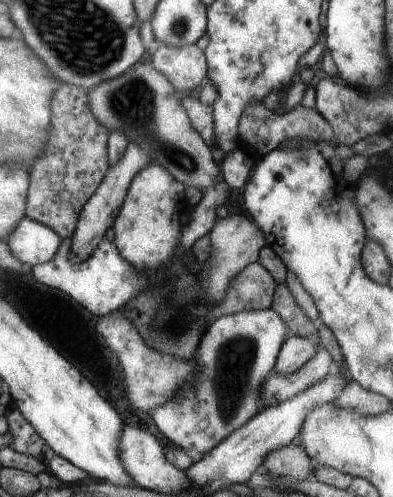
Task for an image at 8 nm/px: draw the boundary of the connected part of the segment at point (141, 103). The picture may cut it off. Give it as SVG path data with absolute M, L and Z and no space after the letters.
M144 64L124 72L120 77L103 83L100 87L90 90L93 110L98 119L108 126L113 132L120 129L126 134L129 144L142 145L149 153L153 154L153 162L168 169L177 182L185 187L193 186L204 190L217 184L221 176L221 166L215 157L215 151L205 144L196 129L189 120L188 113L181 106L180 93L173 88L173 85L154 68Z

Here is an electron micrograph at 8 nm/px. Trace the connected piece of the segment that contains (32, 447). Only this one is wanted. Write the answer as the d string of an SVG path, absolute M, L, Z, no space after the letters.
M14 402L10 404L5 417L9 422L10 430L15 435L15 440L11 445L12 449L32 457L44 456L47 442L21 410L14 405Z

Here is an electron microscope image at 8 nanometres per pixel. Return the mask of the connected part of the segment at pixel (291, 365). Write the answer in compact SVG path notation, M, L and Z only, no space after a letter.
M289 334L277 357L274 375L292 375L302 368L317 350L305 338Z

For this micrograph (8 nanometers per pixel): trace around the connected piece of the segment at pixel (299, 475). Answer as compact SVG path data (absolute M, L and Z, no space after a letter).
M297 442L271 451L265 457L263 465L270 475L276 477L289 477L296 481L313 480L314 463L303 446Z

